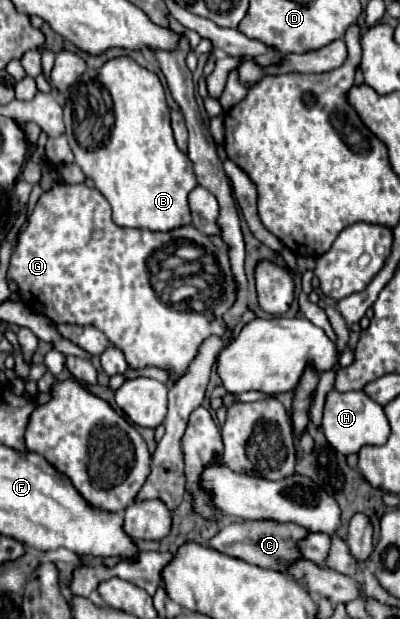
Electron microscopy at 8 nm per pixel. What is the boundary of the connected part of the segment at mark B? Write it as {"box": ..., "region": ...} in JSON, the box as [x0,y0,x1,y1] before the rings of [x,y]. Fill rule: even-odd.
{"box":[65,56,197,232],"region":[[[123,56],[109,60],[99,70],[87,70],[81,74],[77,84],[73,84],[65,96],[65,134],[75,154],[75,162],[111,204],[113,222],[117,226],[145,228],[153,232],[171,232],[189,226],[191,210],[187,196],[197,186],[197,178],[193,174],[193,162],[189,162],[189,156],[175,144],[165,90],[157,74],[141,68],[129,56]]]}

